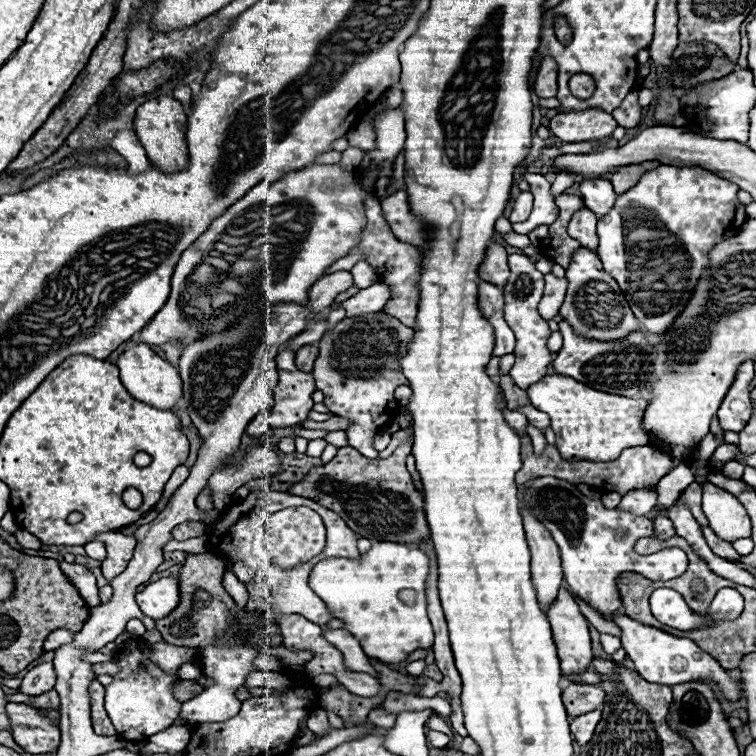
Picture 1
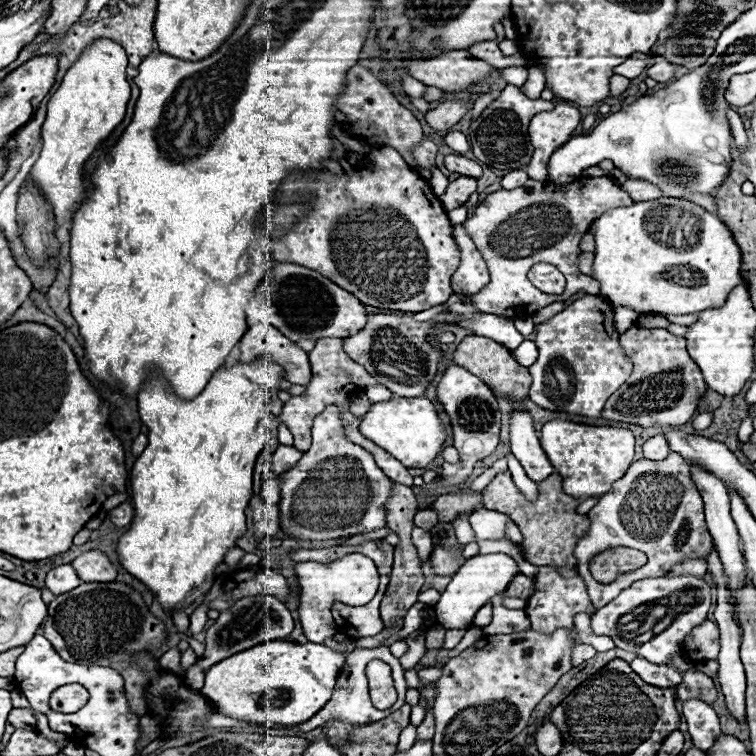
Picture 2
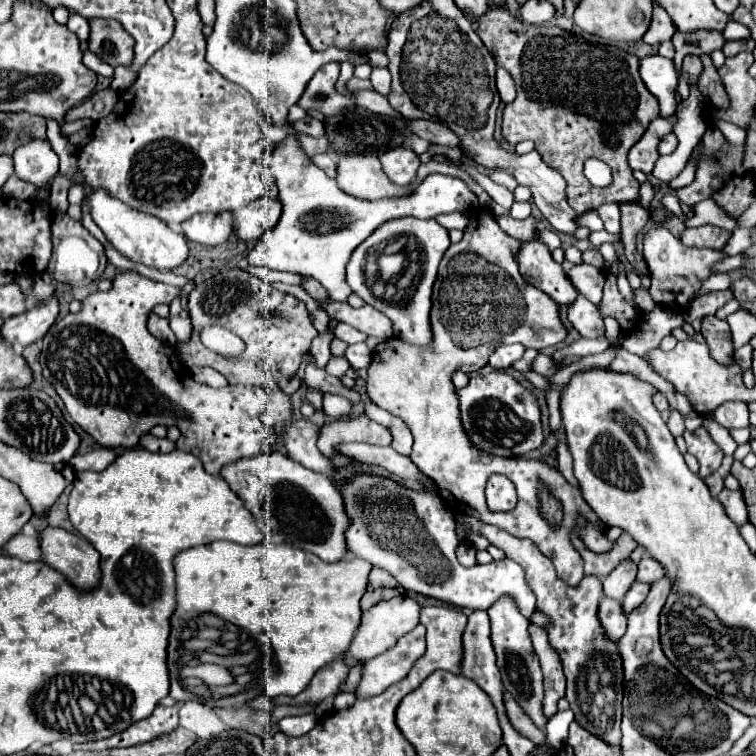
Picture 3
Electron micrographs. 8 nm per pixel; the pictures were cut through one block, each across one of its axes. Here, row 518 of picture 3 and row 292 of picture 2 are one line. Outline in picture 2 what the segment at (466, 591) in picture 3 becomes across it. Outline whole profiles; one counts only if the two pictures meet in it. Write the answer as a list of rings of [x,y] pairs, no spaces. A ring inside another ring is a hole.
[[[374,148],[368,156],[368,164],[370,168],[358,168],[348,178],[346,174],[336,178],[330,172],[318,174],[316,178],[302,176],[298,180],[296,174],[288,176],[278,188],[280,204],[294,202],[308,192],[312,212],[296,222],[288,230],[288,236],[280,236],[278,240],[264,238],[264,248],[276,262],[292,262],[312,268],[354,294],[362,304],[380,310],[422,312],[444,304],[454,294],[450,280],[460,266],[460,246],[452,236],[452,224],[446,210],[428,182],[422,180],[394,148]]]

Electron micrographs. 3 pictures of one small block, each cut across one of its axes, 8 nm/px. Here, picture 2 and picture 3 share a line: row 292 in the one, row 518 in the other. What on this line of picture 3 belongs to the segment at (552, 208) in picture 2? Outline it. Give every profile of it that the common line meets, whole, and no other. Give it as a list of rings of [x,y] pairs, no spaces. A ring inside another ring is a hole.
[[[466,212],[468,216],[468,226],[464,228],[464,238],[458,244],[452,244],[444,258],[442,264],[438,268],[438,276],[434,282],[434,292],[432,292],[432,312],[430,312],[430,326],[432,326],[432,342],[428,346],[414,346],[404,342],[398,336],[392,336],[384,342],[384,348],[380,352],[372,354],[372,362],[368,366],[368,378],[366,378],[366,392],[370,396],[370,400],[374,404],[378,404],[380,408],[388,410],[390,414],[402,418],[408,428],[414,434],[414,446],[412,446],[412,462],[428,476],[434,480],[436,488],[440,490],[440,496],[444,500],[444,504],[448,506],[450,512],[454,514],[470,514],[476,516],[480,522],[498,526],[518,538],[530,538],[544,556],[548,556],[552,560],[552,564],[556,566],[556,574],[560,580],[564,580],[568,586],[578,586],[578,582],[584,576],[582,570],[582,558],[576,552],[576,548],[570,544],[568,534],[578,526],[578,522],[582,524],[592,522],[592,524],[602,524],[600,518],[590,510],[590,506],[582,500],[582,494],[578,488],[570,486],[564,476],[550,468],[544,462],[538,460],[514,460],[514,458],[500,458],[494,460],[494,456],[490,454],[482,454],[480,450],[474,450],[474,446],[470,446],[470,440],[466,438],[466,432],[462,430],[462,424],[458,422],[458,396],[454,392],[454,386],[450,382],[450,376],[456,370],[462,372],[474,372],[480,370],[488,364],[490,354],[502,346],[502,344],[514,344],[520,342],[526,348],[534,348],[534,350],[544,350],[550,346],[560,344],[566,338],[566,326],[560,320],[560,312],[558,312],[558,304],[544,294],[542,290],[530,286],[522,274],[518,272],[518,262],[516,262],[516,254],[518,248],[522,246],[518,240],[510,238],[506,232],[500,230],[496,218],[492,212]],[[452,338],[464,338],[464,346],[458,346],[452,342]],[[490,474],[504,474],[506,478],[510,478],[516,486],[516,494],[518,494],[518,504],[514,510],[508,512],[492,512],[486,506],[486,498],[484,498],[484,488],[486,488],[486,480],[490,478]],[[538,486],[546,486],[550,490],[550,494],[554,494],[560,504],[562,504],[562,524],[552,528],[550,522],[546,522],[540,514],[540,508],[536,506],[536,488]]]

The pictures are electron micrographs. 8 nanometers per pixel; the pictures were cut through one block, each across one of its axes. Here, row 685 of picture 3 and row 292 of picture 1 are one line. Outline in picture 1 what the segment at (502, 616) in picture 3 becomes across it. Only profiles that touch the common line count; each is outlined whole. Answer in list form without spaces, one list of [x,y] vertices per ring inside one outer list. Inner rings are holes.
[[[510,254],[508,256],[508,266],[510,266],[510,278],[506,286],[502,288],[504,292],[504,320],[516,334],[516,364],[510,370],[512,380],[516,386],[526,390],[530,384],[542,380],[546,376],[546,370],[552,362],[552,352],[546,348],[550,328],[548,322],[544,322],[538,314],[538,302],[542,298],[542,288],[544,288],[544,274],[534,268],[534,262],[526,254]]]

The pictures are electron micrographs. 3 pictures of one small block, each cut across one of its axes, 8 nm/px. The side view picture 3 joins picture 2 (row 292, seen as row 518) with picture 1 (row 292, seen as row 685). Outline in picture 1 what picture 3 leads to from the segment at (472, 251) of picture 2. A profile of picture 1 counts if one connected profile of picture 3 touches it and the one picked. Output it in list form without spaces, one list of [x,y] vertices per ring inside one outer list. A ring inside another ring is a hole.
[[[578,248],[574,252],[570,268],[566,268],[568,278],[568,292],[566,300],[560,308],[560,316],[564,322],[572,326],[572,330],[588,340],[624,340],[630,332],[640,330],[640,322],[634,318],[634,314],[628,308],[628,302],[624,298],[624,292],[618,288],[616,280],[602,268],[602,262],[596,252],[588,248]]]

